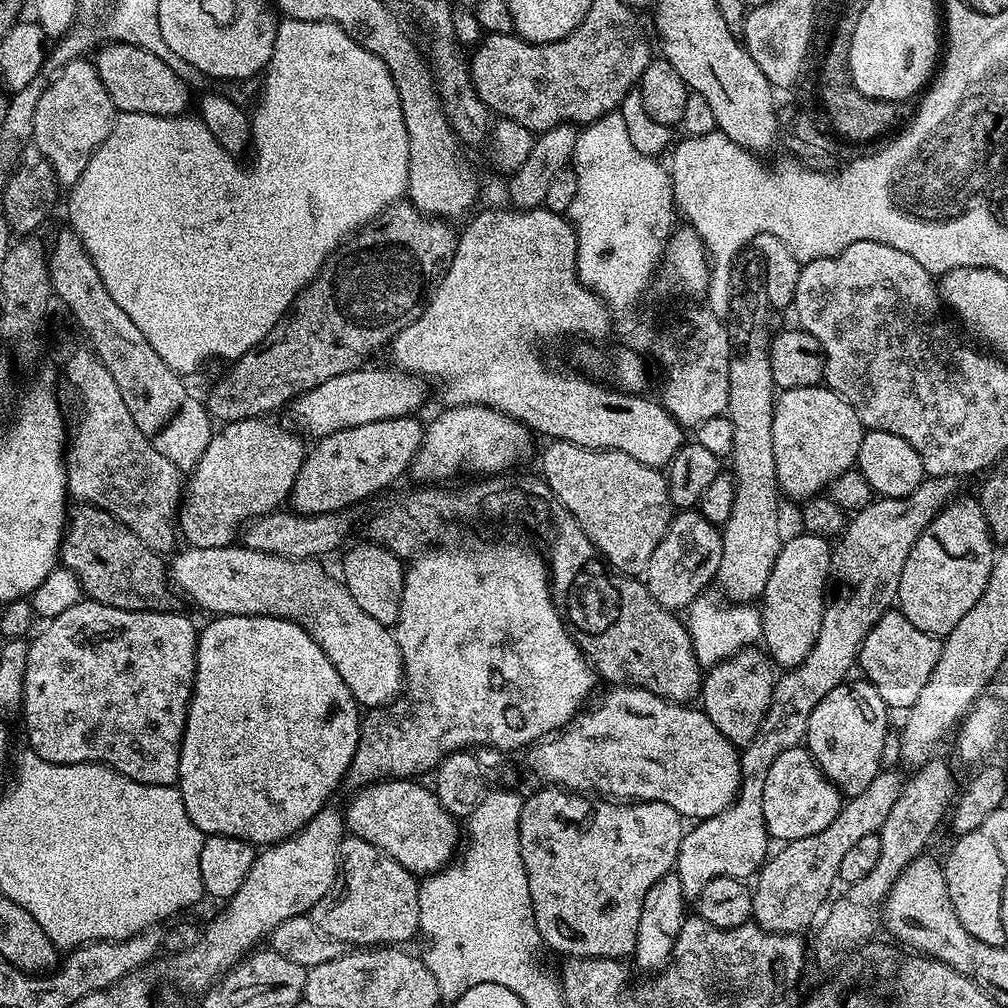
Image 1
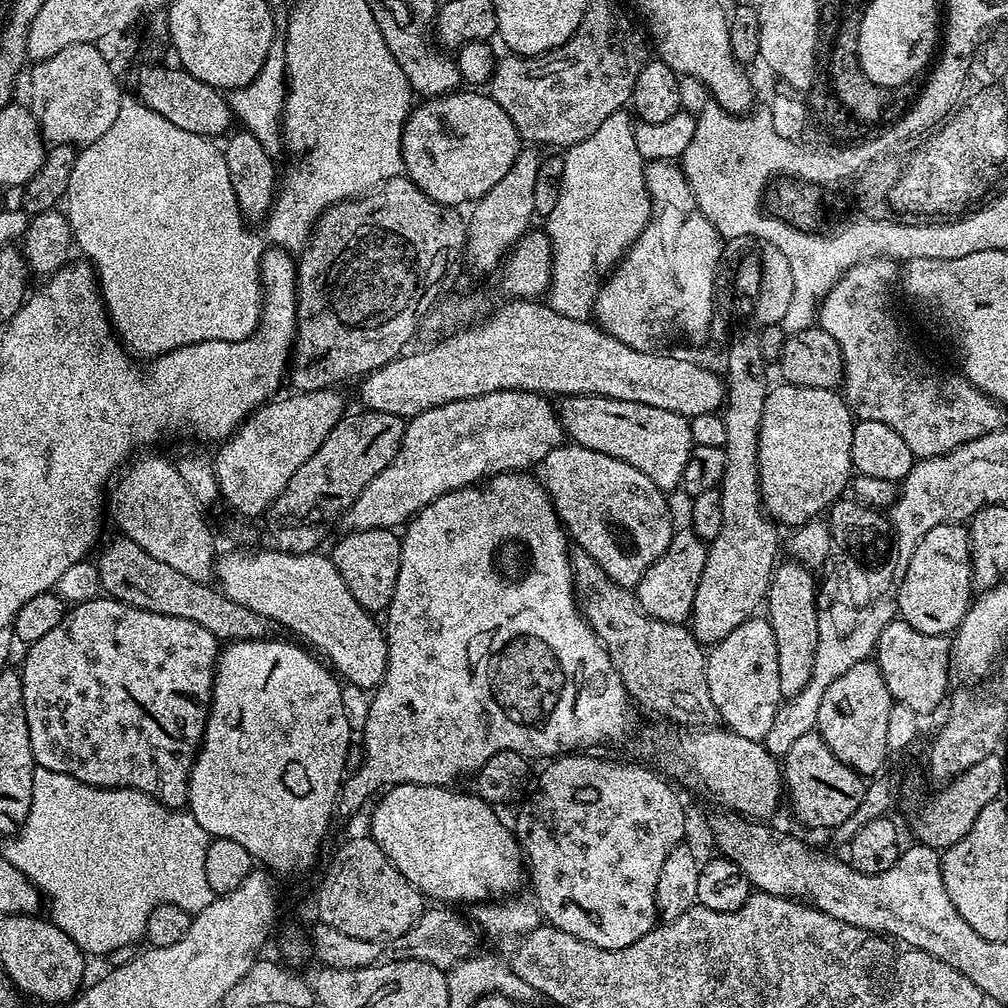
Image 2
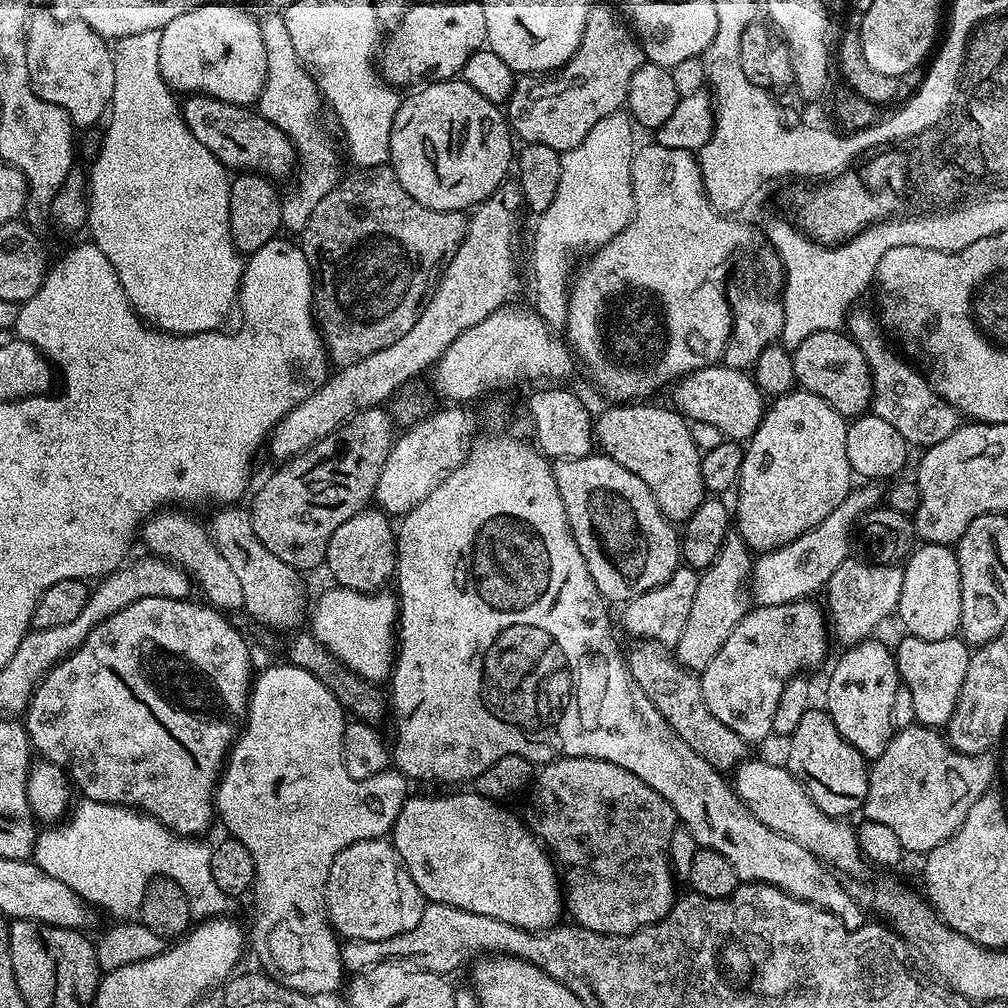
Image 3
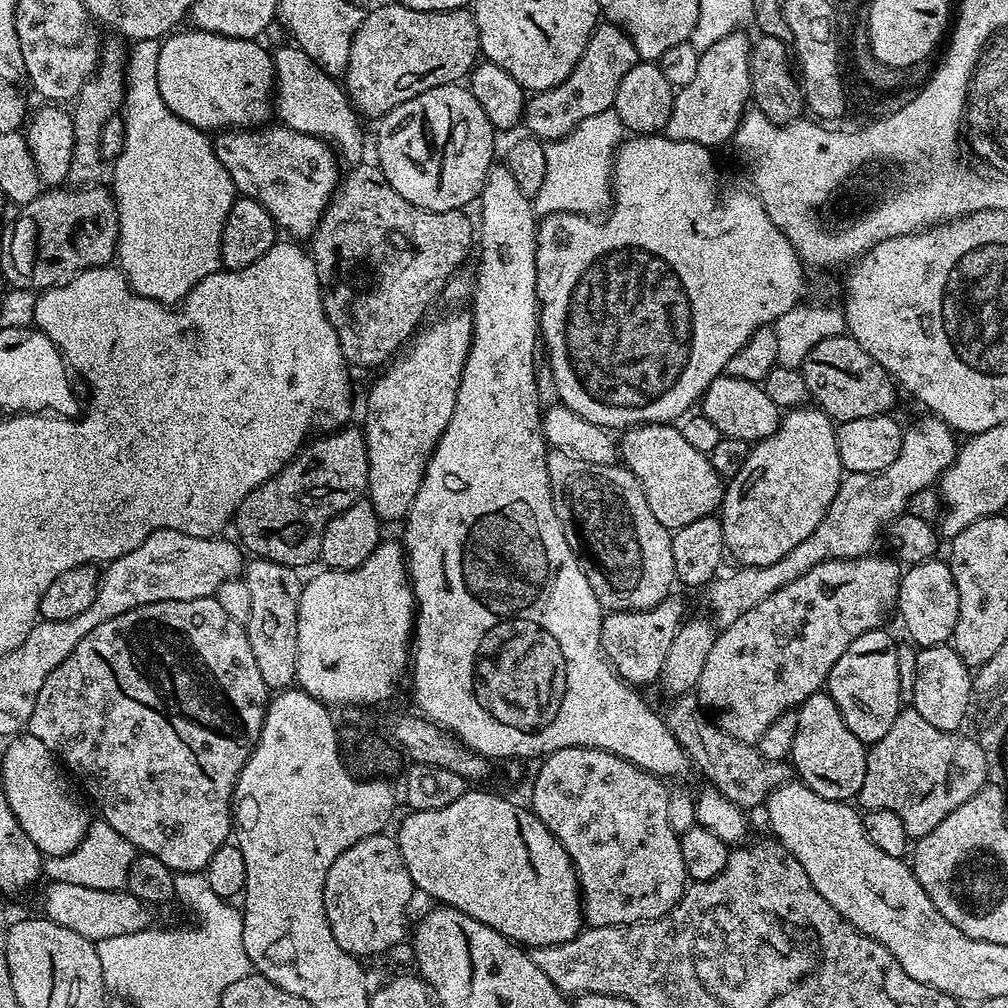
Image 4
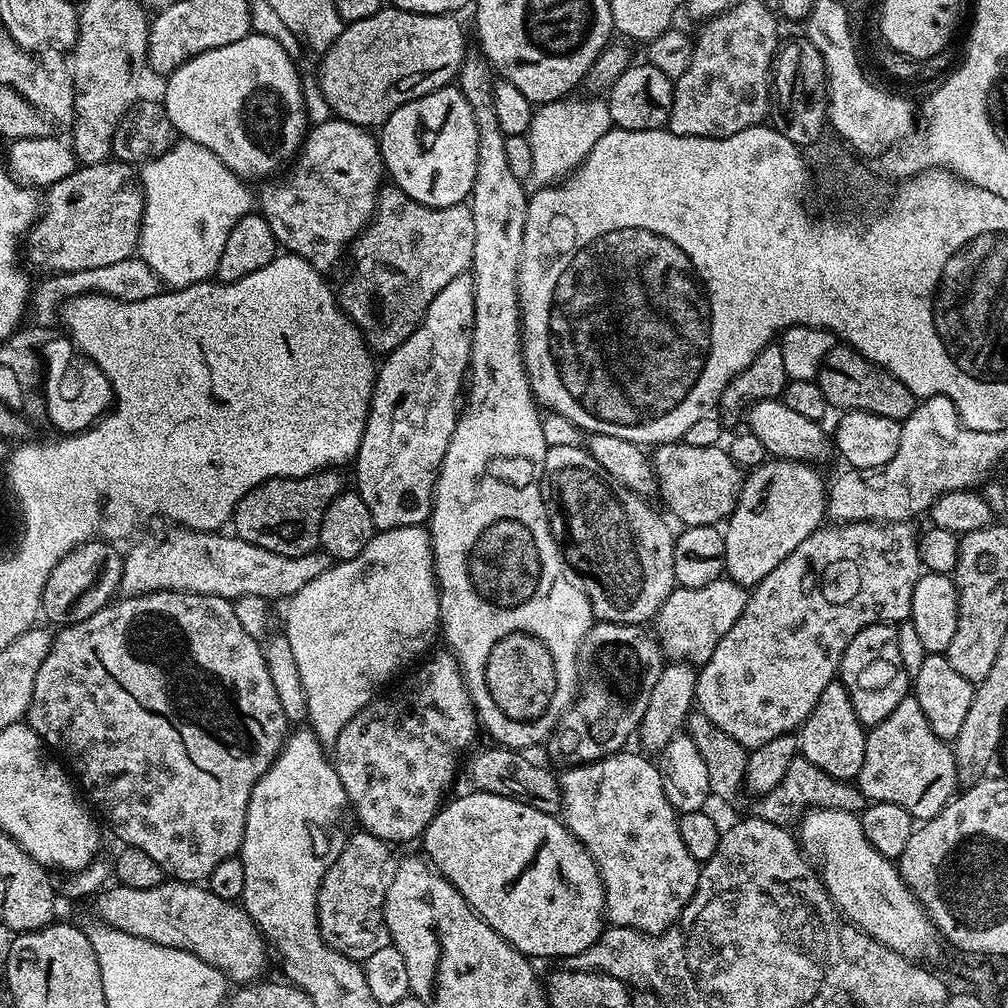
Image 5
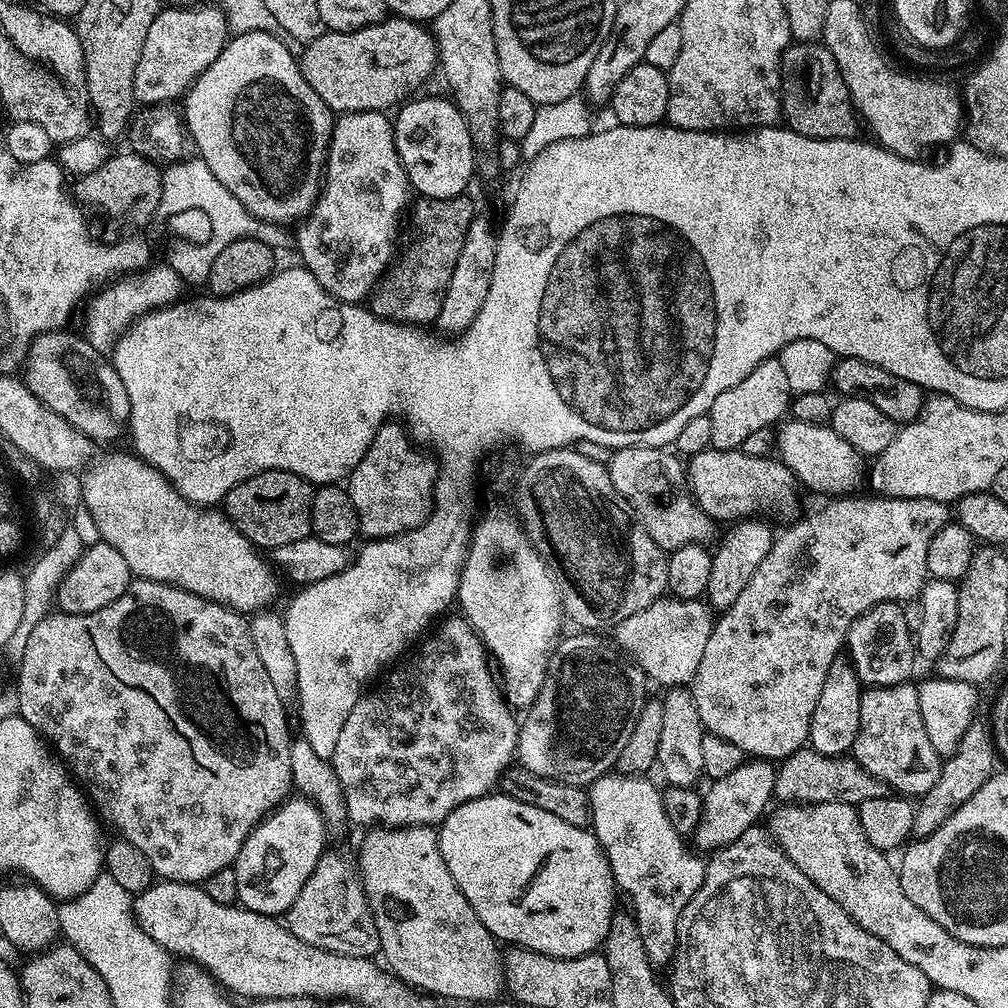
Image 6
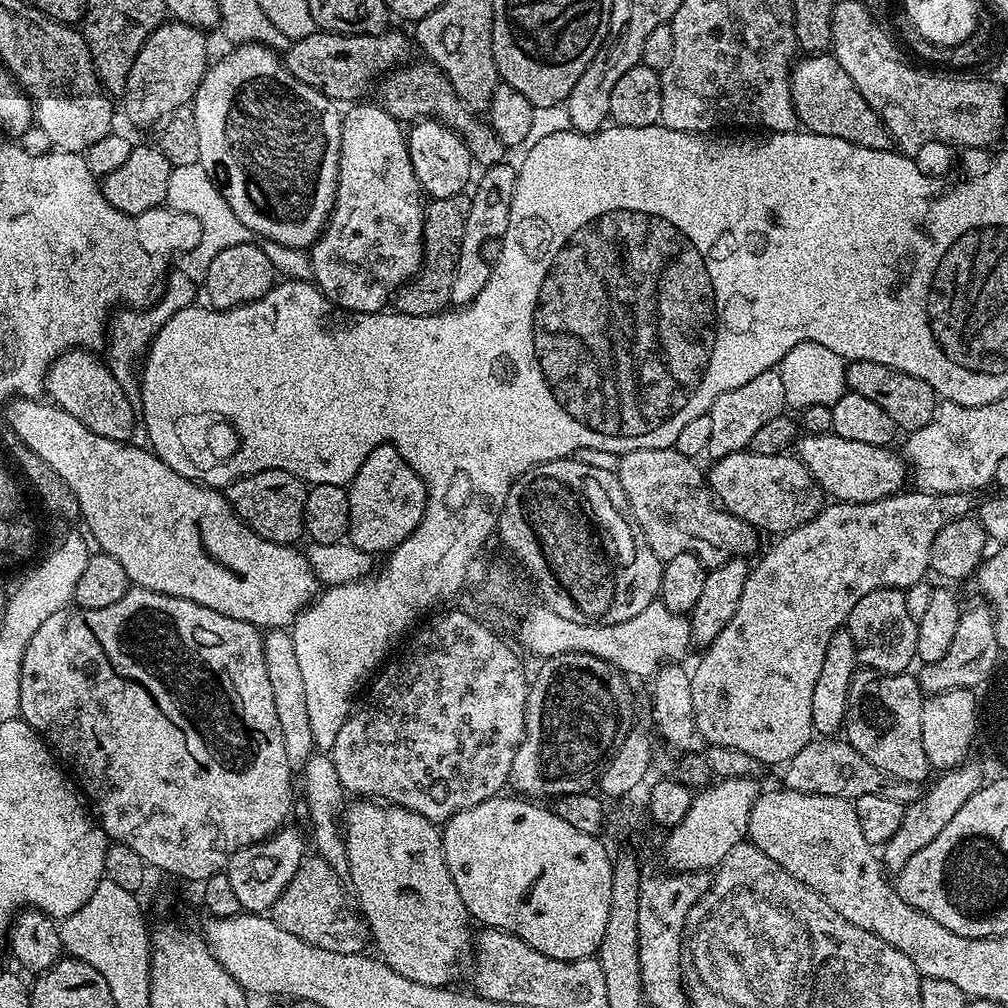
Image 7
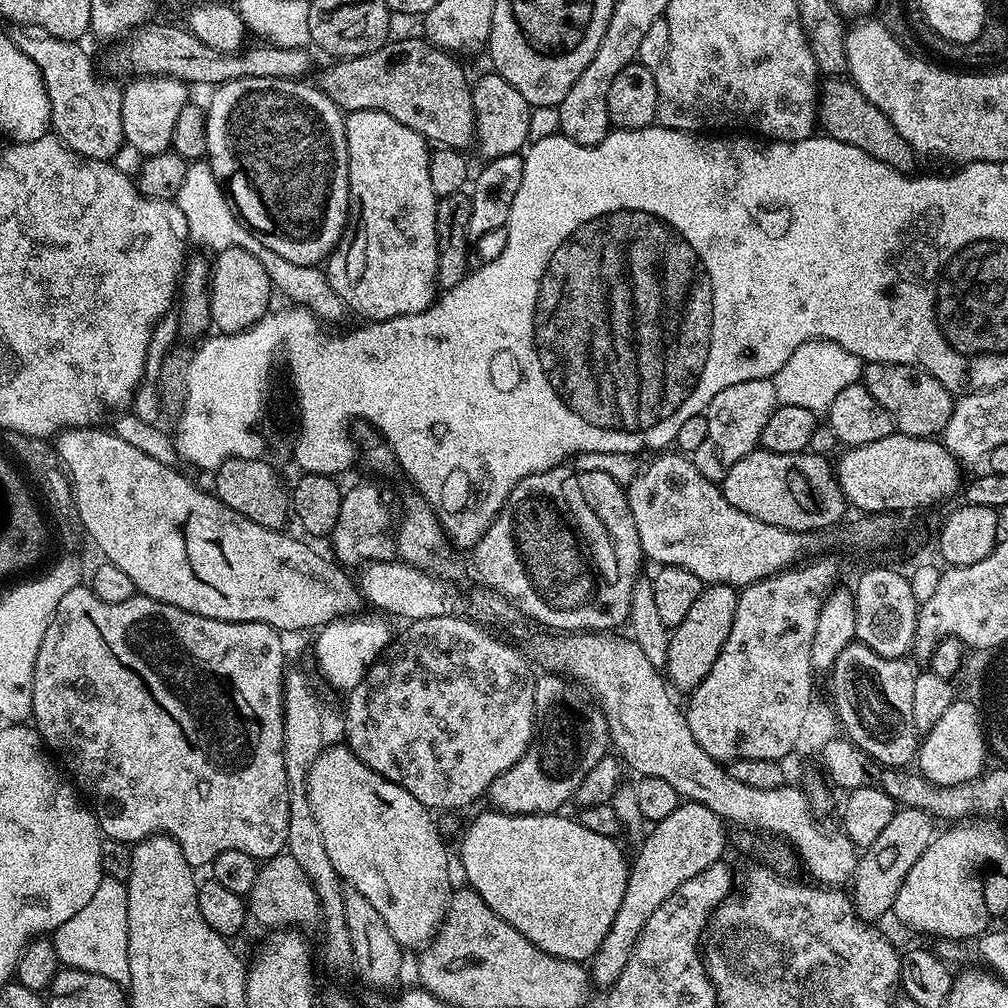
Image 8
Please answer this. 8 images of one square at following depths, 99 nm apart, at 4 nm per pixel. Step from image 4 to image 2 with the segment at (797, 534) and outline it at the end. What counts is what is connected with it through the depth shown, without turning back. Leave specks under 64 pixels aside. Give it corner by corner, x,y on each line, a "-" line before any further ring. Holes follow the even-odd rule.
780,382
777,388
774,388
774,386
768,388
768,397
764,399
764,405
762,406
762,422
760,423
760,433
758,434
758,474
760,475
760,503
765,513
777,525
792,524
791,526
799,526
807,524
808,521
817,519
821,514
827,513
828,507
835,504
837,500
845,495
854,475
852,455
850,454
853,423
852,411
848,409
848,404
844,401
843,395
839,391
831,388
798,386
787,382

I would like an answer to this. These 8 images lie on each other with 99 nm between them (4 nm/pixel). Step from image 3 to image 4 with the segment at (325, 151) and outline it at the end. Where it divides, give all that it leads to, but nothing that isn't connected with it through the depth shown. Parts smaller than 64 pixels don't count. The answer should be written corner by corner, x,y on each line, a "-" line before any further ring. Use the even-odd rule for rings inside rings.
295,44
279,45
273,51
273,64
277,84
276,110
284,126
332,141
340,147
341,159
348,162
347,165
361,163
365,159
364,134
357,109
341,83

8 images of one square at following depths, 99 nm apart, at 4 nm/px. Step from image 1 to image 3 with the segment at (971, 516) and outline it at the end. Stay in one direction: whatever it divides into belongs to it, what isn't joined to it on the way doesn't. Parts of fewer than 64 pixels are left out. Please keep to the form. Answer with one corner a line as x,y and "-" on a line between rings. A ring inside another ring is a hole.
921,543
907,560
903,561
904,577
898,617
904,623
904,632
910,636
941,640
957,635
962,614
962,582
958,574
958,558
947,544

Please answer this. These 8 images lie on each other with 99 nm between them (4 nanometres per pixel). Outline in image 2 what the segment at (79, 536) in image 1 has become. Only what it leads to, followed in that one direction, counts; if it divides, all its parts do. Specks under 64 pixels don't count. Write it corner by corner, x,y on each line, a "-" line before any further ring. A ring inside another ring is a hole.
117,535
117,540
112,540
104,549
99,549
100,557
95,557
94,563
100,575
100,587
111,599
121,600
123,604
129,604
142,610
150,610
154,614
166,614
174,618
190,618
190,622
198,622
198,626
206,626
210,634
214,634
221,642
233,640
267,640
277,631
278,625
266,614
258,614
255,610
246,610
246,606
238,606
230,598
226,598
219,587
211,583
186,578
179,570
166,566
166,562
158,562
158,558
150,558
138,542
128,539
127,536

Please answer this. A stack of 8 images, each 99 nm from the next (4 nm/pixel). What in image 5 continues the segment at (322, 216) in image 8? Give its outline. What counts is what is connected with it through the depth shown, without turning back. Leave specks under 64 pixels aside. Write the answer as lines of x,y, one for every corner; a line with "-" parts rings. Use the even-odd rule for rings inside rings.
250,34
246,38
238,38
238,42
230,42
230,46
218,46
214,50
206,50
194,58
190,58
185,64
180,64
176,69
167,73
168,85
164,88
162,103
166,114
170,114
170,122
177,130
177,133
185,140
198,142
198,146
206,146
230,171
239,176
245,182
263,181
265,178
272,178
276,171
285,164
291,165
295,161
300,146
304,142
305,135
310,127
307,110
304,108
303,90
301,88
302,72
296,69
297,61
290,54
286,54
282,46
272,37

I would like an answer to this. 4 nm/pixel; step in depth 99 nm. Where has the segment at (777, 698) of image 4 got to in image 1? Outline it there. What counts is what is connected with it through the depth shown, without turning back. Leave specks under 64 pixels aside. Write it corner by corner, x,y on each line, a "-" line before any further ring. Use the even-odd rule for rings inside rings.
756,646
739,648
733,656
727,656
707,669
702,680
702,711
730,743
743,746
754,738
770,706
774,683
772,672
774,668
769,657

